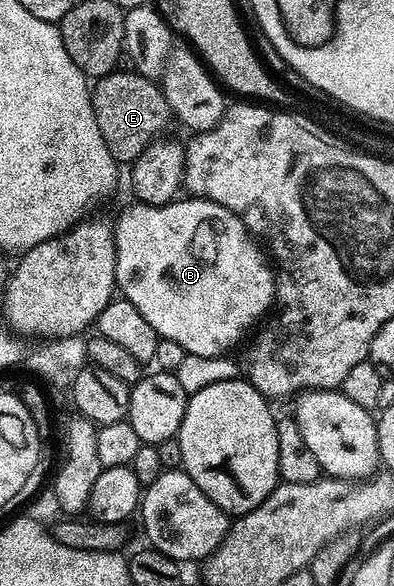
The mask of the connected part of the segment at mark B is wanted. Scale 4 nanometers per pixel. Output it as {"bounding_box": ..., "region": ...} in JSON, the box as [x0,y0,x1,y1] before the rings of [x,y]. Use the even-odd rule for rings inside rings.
{"bounding_box":[113,196,277,356],"region":[[[183,196],[165,206],[150,206],[140,201],[133,204],[113,224],[118,293],[153,324],[160,338],[181,344],[187,354],[224,356],[231,352],[243,333],[258,318],[266,319],[267,309],[276,305],[277,274],[264,247],[229,208],[208,198]]]}

